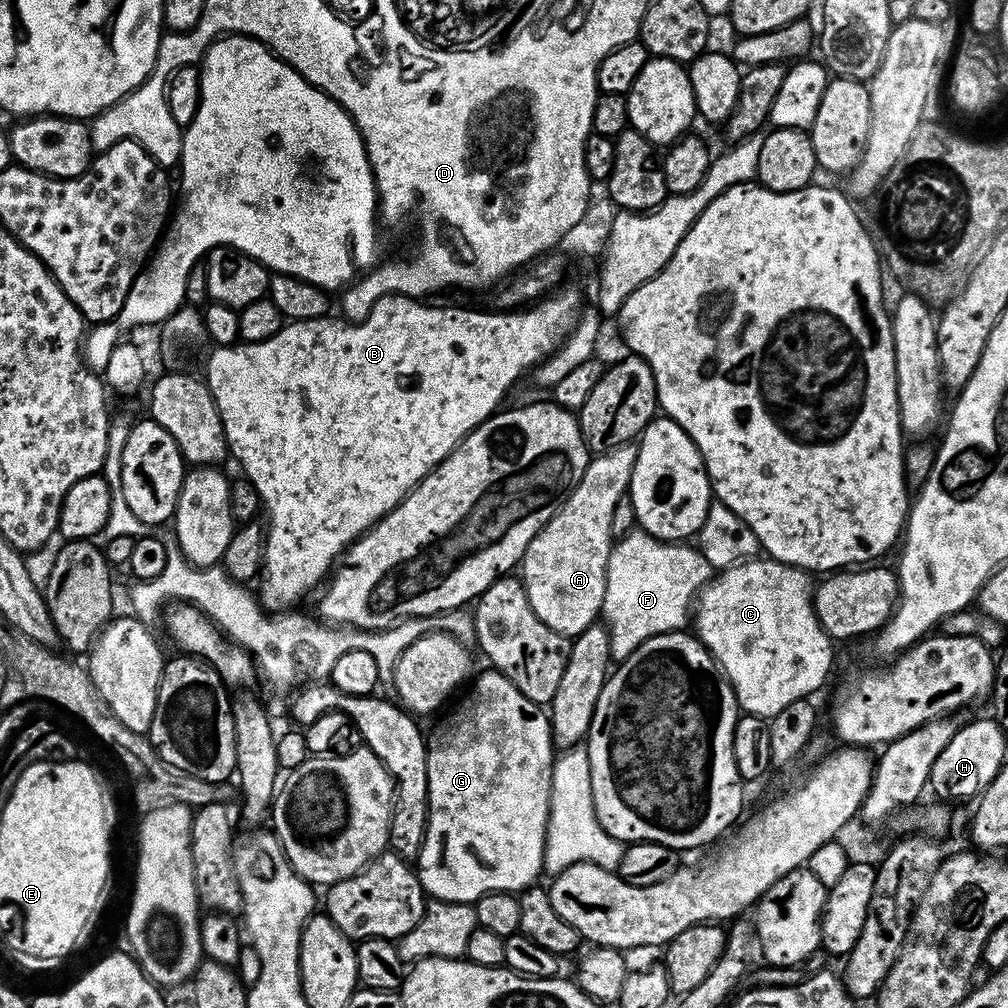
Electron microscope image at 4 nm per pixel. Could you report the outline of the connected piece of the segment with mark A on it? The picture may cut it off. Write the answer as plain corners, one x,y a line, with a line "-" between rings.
635,443
623,444
609,452
601,452
593,455
588,461
582,478
577,482
572,493
564,499
564,504
542,526
542,530
530,542
530,546
524,551
522,561
522,579
526,598
546,622
546,626
553,628
569,638
575,638
585,632
591,624
597,623
603,606
603,595
606,594
607,562
613,548
614,536
612,536
612,519
616,516
616,507
620,499
625,499
628,492
628,483
632,481
634,474
634,462
638,458
638,447

